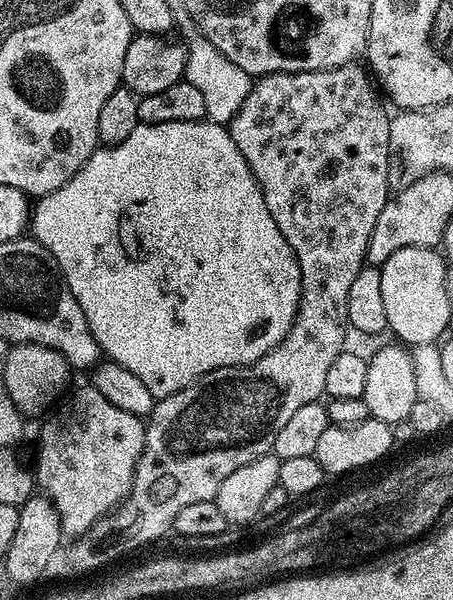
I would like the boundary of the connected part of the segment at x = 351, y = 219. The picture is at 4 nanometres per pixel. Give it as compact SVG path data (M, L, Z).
M358 63L324 71L269 73L255 80L248 91L248 99L244 99L228 128L264 195L272 219L276 219L276 227L280 227L280 235L288 239L288 247L292 247L298 260L302 298L294 325L282 336L281 343L251 365L205 373L179 393L155 400L154 409L144 421L146 445L134 468L130 493L117 509L107 513L71 544L74 546L70 557L80 568L98 569L129 549L138 549L166 532L169 534L180 507L213 501L220 491L220 483L224 483L236 467L244 467L244 463L252 463L252 459L271 452L276 443L276 431L288 423L288 418L299 407L304 407L304 403L317 401L325 394L324 379L328 370L336 355L347 348L348 290L366 265L372 227L376 227L380 211L384 211L392 197L391 114L386 113L381 100L371 74Z

